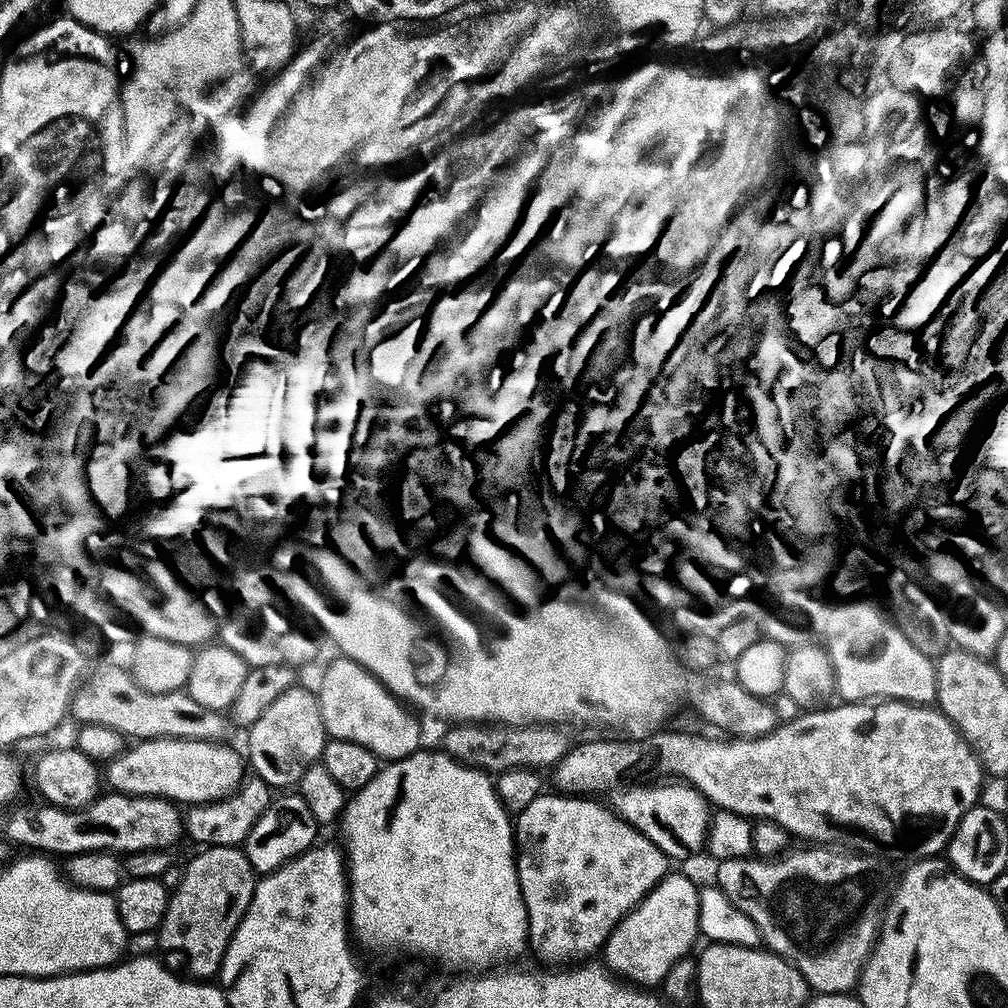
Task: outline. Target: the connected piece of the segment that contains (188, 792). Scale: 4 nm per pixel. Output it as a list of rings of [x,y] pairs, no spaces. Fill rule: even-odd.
[[[182,737],[141,740],[125,747],[105,763],[102,776],[111,791],[121,792],[123,796],[156,796],[180,806],[209,804],[211,800],[221,800],[235,792],[246,776],[245,757],[214,741],[212,738],[184,740]]]

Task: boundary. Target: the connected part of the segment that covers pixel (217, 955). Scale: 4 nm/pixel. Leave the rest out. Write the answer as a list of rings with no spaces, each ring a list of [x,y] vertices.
[[[204,846],[188,865],[183,865],[180,883],[171,889],[166,914],[158,933],[161,949],[181,952],[188,959],[188,968],[193,977],[208,982],[219,973],[230,938],[238,930],[238,922],[254,898],[258,873],[250,866],[243,847]]]

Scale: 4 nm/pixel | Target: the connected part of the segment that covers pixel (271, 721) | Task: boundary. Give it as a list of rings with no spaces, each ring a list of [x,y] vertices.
[[[297,684],[283,694],[278,694],[262,718],[247,729],[248,752],[246,760],[251,771],[266,781],[273,790],[288,790],[299,785],[302,774],[324,755],[326,735],[317,693]]]

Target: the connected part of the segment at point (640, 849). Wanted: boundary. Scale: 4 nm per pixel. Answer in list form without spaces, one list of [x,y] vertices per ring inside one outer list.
[[[542,794],[538,798],[534,798],[534,802],[530,802],[530,806],[526,806],[526,810],[522,810],[514,820],[514,839],[516,841],[516,873],[518,874],[518,882],[522,890],[522,898],[526,902],[526,910],[528,911],[528,942],[531,951],[536,951],[538,955],[545,956],[545,961],[555,962],[560,966],[568,966],[573,962],[583,961],[585,958],[592,956],[601,951],[604,943],[608,941],[608,935],[614,930],[616,923],[623,918],[627,912],[636,905],[641,898],[644,897],[654,885],[669,875],[668,868],[668,852],[665,849],[654,846],[654,842],[650,842],[650,838],[646,838],[638,830],[634,830],[634,826],[630,826],[621,820],[615,812],[607,807],[599,808],[596,804],[591,804],[591,799],[585,798],[580,794]]]

